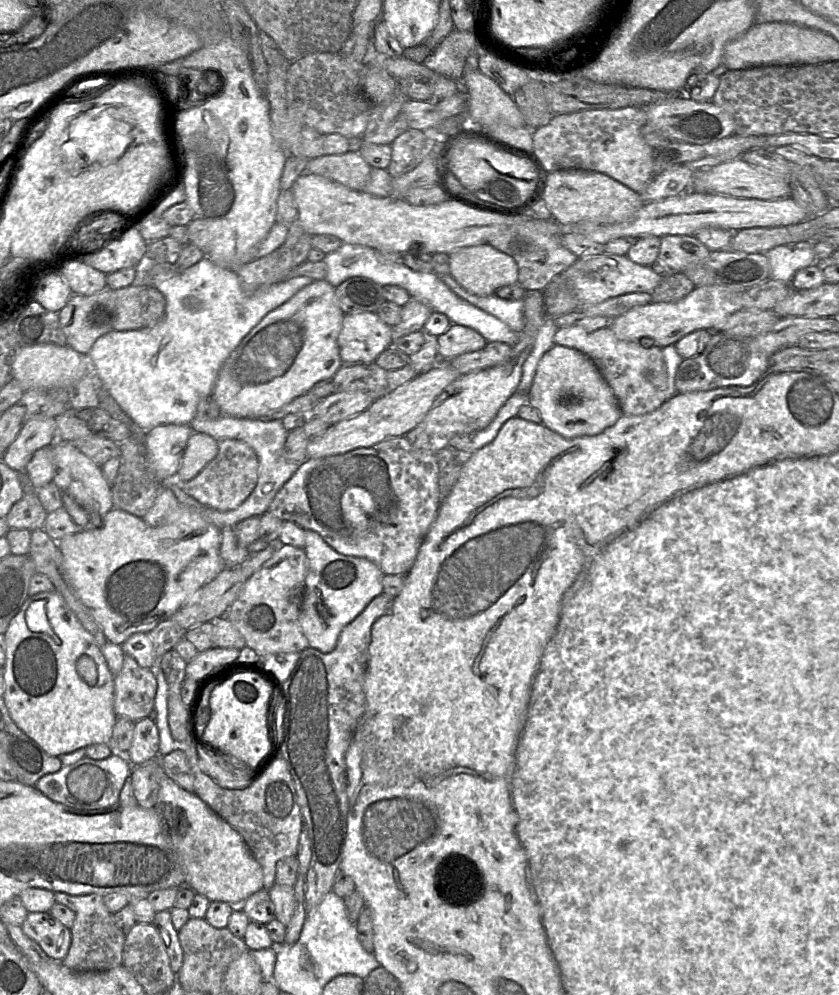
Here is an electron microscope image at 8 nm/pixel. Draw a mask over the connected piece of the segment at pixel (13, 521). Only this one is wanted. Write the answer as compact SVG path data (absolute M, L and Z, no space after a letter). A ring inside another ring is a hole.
M32 490L26 492L19 501L13 504L7 515L7 524L10 529L42 530L46 517L46 510L35 490Z

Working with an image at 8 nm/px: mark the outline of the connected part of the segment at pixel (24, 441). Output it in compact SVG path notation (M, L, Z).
M27 419L15 440L4 453L2 461L17 472L24 472L33 454L56 440L56 420Z

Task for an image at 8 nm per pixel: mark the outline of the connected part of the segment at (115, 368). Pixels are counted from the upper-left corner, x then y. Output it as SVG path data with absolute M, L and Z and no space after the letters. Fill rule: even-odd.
M204 257L201 261L187 268L183 272L173 269L172 264L174 263L153 264L151 267L151 284L144 285L156 288L165 296L166 307L163 318L156 325L150 328L126 331L111 330L110 332L98 337L92 345L90 351L87 353L89 360L93 365L94 372L101 384L109 391L121 409L143 431L149 431L161 424L190 424L196 415L199 401L203 397L211 395L219 370L232 351L269 312L287 302L299 290L309 285L308 280L304 278L311 278L310 276L299 276L282 283L272 285L265 289L259 289L255 293L246 294L242 290L238 276L233 270L220 267L207 257Z

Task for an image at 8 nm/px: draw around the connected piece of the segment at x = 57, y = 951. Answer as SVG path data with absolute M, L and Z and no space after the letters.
M28 912L21 928L49 958L63 961L66 957L71 945L71 928L64 926L50 912Z

